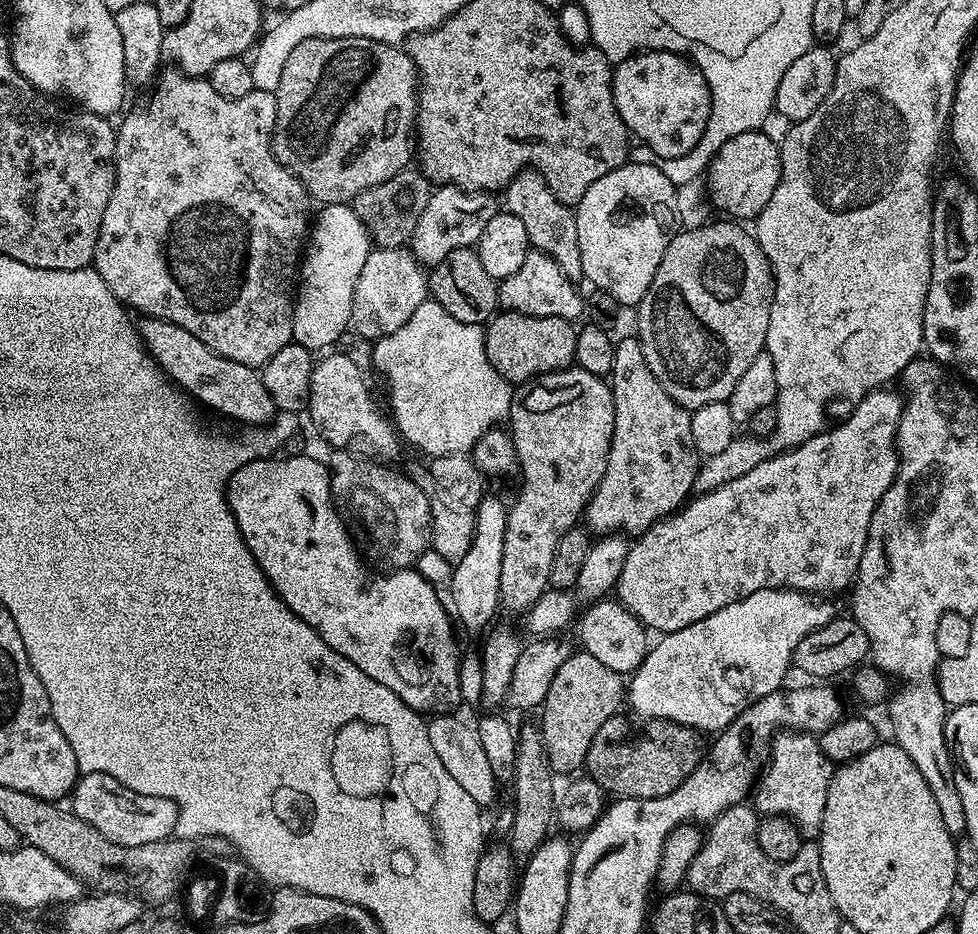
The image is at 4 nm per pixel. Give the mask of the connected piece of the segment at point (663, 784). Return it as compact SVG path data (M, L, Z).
M649 720L643 725L644 733L632 740L616 740L613 744L607 744L603 735L596 736L594 742L590 742L590 750L584 759L584 768L587 775L600 785L605 793L616 798L662 798L670 794L670 790L678 790L678 786L696 769L702 755L702 748L696 739L697 733L693 729L686 728L682 724L675 724L669 720Z

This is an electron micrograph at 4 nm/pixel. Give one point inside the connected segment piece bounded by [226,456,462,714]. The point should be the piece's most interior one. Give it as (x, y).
(394, 628)

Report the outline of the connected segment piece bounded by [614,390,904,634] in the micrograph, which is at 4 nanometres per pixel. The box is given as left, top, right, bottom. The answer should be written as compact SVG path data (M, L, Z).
M892 390L869 392L862 399L855 401L853 408L856 409L841 424L836 424L833 428L831 425L827 430L802 442L796 448L789 448L787 452L771 456L766 462L754 466L754 470L750 470L750 474L742 474L738 478L718 486L713 492L705 492L689 499L671 516L665 516L659 524L639 533L635 537L636 544L634 540L626 554L622 574L616 579L615 599L630 609L645 628L653 633L663 634L682 630L682 626L690 626L694 622L714 614L714 610L722 610L722 606L730 606L730 602L738 602L742 597L754 594L763 588L794 588L798 592L809 594L828 594L824 592L840 592L844 587L847 589L855 581L856 571L862 562L862 550L866 550L866 538L876 507L886 494L886 490L890 490L896 472L900 468L900 454L896 451L896 431L900 425L900 415L904 413L904 400L899 391L897 391L898 393L888 391Z

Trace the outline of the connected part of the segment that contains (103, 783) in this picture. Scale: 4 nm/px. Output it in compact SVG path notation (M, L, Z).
M101 772L83 773L70 793L71 800L71 811L75 812L78 818L82 818L82 822L90 822L90 826L94 826L94 830L98 830L98 834L106 834L106 838L110 838L110 842L118 842L122 846L146 846L146 842L169 839L176 831L180 813L179 806L170 798L138 794L134 790L122 786L122 782L118 782L118 778L110 778L110 774Z

